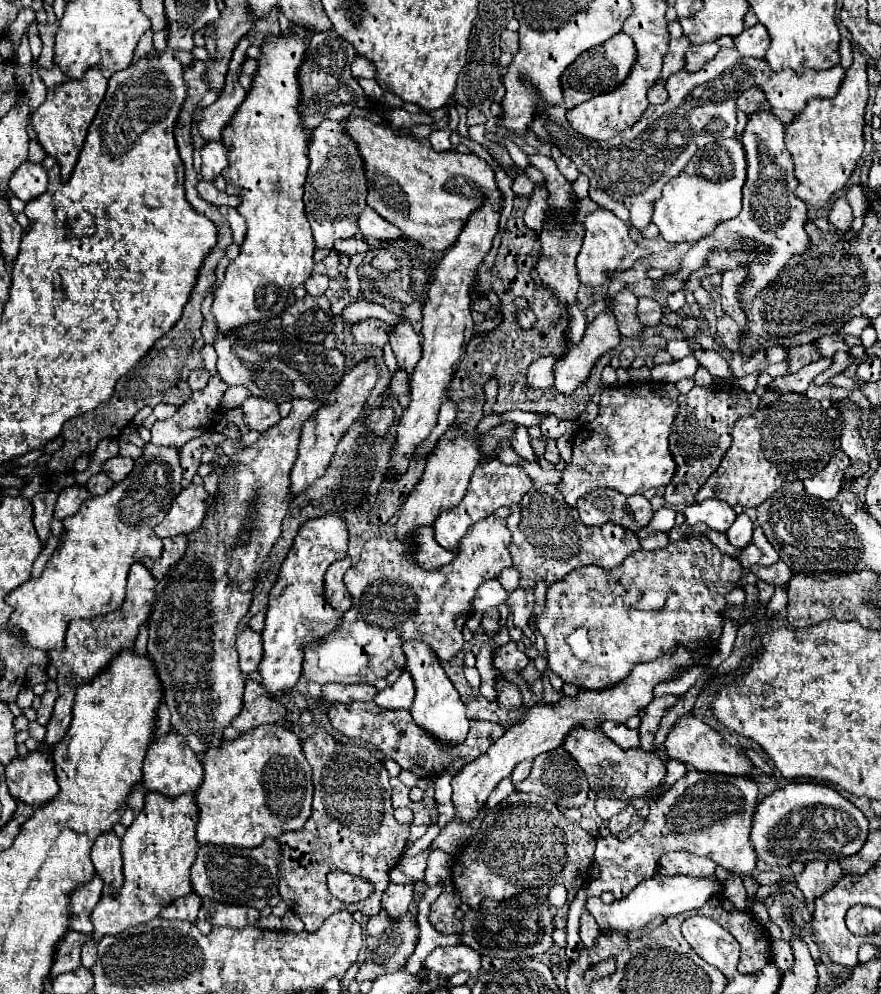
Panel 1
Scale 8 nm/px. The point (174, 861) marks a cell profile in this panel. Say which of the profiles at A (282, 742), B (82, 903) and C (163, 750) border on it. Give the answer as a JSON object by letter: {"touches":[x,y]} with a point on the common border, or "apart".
{"A":{"touches":[196,820]},"B":{"touches":[92,911]},"C":{"touches":[168,796]}}

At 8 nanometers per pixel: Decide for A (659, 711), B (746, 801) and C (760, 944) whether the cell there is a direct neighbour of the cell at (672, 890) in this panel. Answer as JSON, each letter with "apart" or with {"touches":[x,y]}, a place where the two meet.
{"A":"apart","B":{"touches":[636,885]},"C":{"touches":[707,899]}}

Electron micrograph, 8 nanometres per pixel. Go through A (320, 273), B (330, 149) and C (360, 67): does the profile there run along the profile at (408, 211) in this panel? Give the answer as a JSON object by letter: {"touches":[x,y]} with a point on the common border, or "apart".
{"A":"apart","B":{"touches":[362,159]},"C":"apart"}

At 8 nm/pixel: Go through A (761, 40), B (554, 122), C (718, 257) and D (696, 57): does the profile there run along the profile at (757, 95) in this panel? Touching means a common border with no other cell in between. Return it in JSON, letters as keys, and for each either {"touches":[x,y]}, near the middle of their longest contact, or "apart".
{"A":"apart","B":{"touches":[749,87]},"C":{"touches":[759,111]},"D":"apart"}

